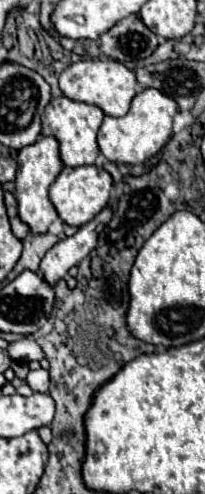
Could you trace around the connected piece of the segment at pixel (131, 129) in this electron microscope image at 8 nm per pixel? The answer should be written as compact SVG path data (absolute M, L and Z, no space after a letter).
M147 88L147 90L139 92L133 98L131 108L125 116L121 116L121 118L105 116L103 118L103 124L101 124L99 134L97 134L97 144L99 144L101 154L115 164L143 164L143 162L149 162L167 144L167 140L171 136L173 114L175 112L177 112L175 100L163 96L159 90Z

